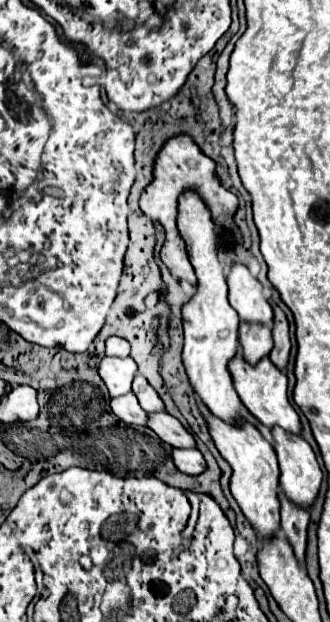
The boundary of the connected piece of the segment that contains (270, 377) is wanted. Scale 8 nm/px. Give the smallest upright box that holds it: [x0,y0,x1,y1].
[229,352,301,434]

